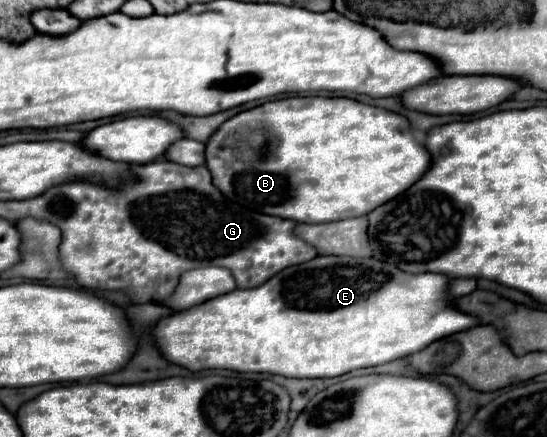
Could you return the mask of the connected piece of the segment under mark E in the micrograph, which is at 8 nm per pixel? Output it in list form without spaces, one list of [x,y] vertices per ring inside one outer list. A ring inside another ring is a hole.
[[[317,256],[305,264],[297,264],[297,266],[289,266],[283,272],[279,272],[277,276],[273,276],[271,280],[267,280],[265,284],[251,288],[251,290],[233,290],[221,298],[203,302],[195,308],[177,312],[169,318],[159,320],[159,324],[153,328],[157,346],[161,350],[161,354],[179,364],[185,366],[193,372],[197,370],[207,370],[207,368],[225,368],[225,370],[237,370],[237,372],[269,372],[269,374],[281,374],[287,378],[333,378],[333,376],[341,376],[347,374],[351,370],[357,368],[367,368],[367,366],[379,366],[397,358],[405,358],[411,356],[411,352],[421,352],[421,348],[425,348],[425,344],[431,344],[433,340],[441,340],[441,336],[449,336],[449,332],[461,332],[465,328],[473,328],[479,324],[479,320],[467,312],[461,312],[455,304],[455,300],[449,296],[449,282],[451,278],[445,274],[433,274],[433,272],[421,272],[421,274],[411,274],[405,272],[401,268],[393,268],[393,264],[385,264],[385,260],[377,260],[377,258],[359,258],[359,260],[351,260],[345,256]]]

